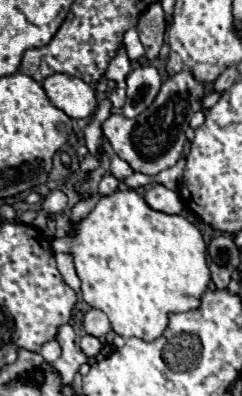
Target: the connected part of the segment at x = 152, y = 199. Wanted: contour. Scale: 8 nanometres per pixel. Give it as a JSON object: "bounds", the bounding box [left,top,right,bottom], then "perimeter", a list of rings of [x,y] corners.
{"bounds":[144,184,184,214],"perimeter":[[[160,184],[152,186],[144,192],[144,200],[152,210],[164,212],[164,214],[180,214],[184,208],[184,202],[180,200],[178,192],[172,192]]]}

